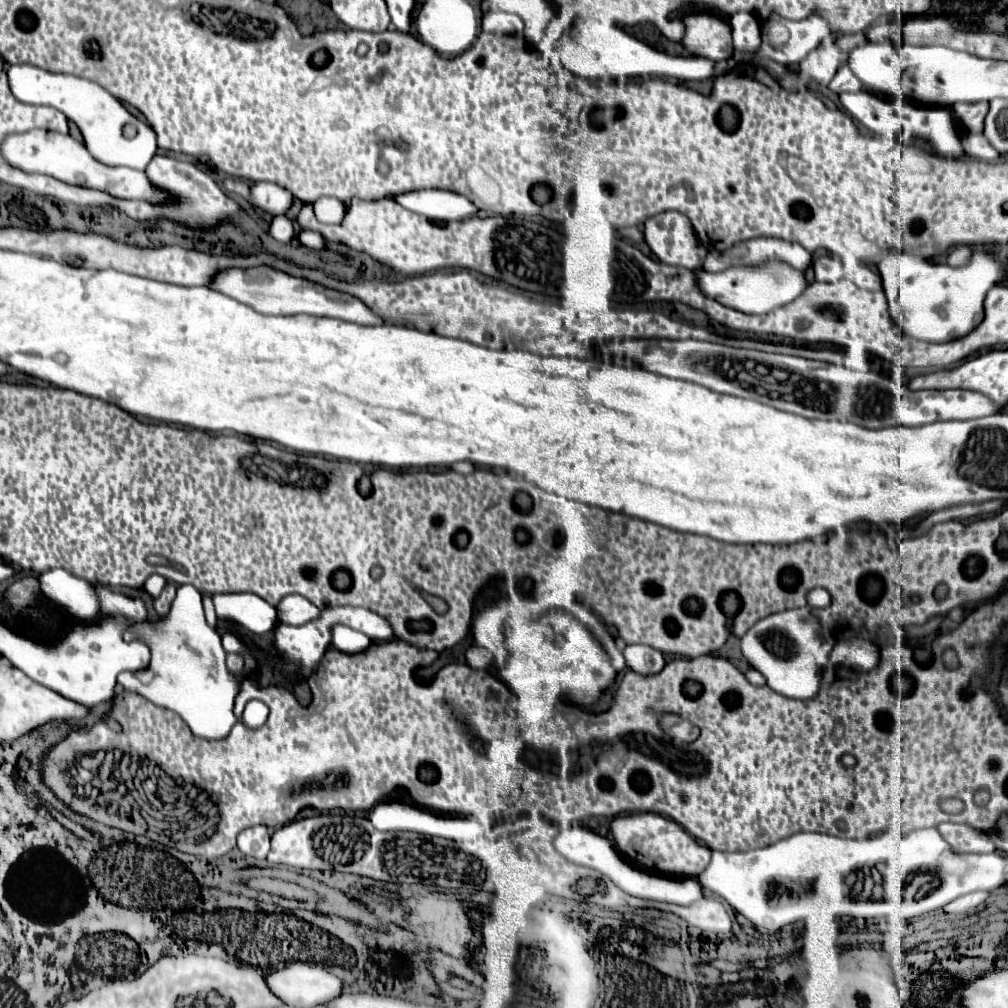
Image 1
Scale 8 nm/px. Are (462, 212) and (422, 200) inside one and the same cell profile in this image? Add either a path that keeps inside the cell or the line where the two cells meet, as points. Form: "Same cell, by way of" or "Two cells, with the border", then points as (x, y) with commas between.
Same cell, by way of (442, 204)

